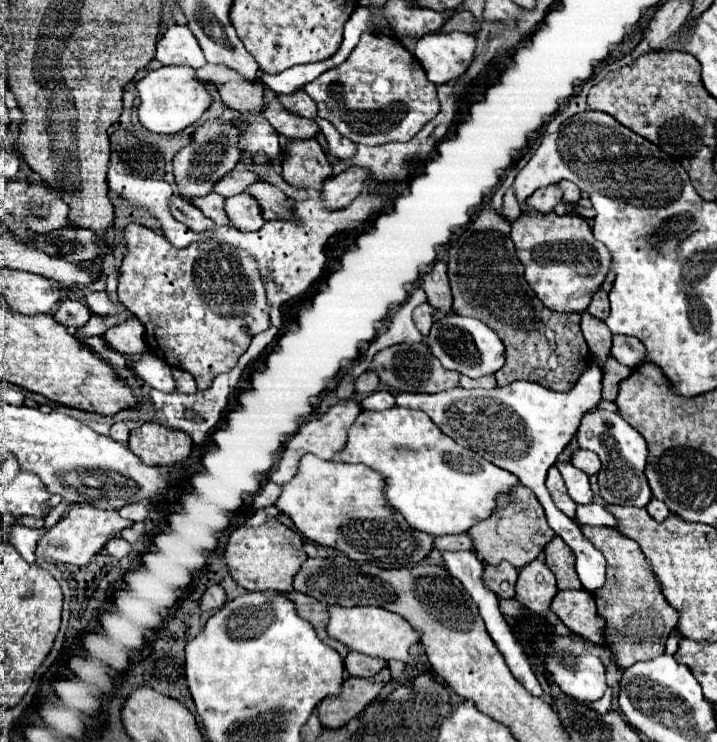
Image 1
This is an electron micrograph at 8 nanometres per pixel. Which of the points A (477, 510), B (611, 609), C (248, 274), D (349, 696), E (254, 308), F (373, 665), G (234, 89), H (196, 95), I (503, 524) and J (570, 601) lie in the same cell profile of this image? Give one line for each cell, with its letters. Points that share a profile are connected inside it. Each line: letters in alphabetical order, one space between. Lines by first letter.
A
B
C E
D
F
G
H
I
J

